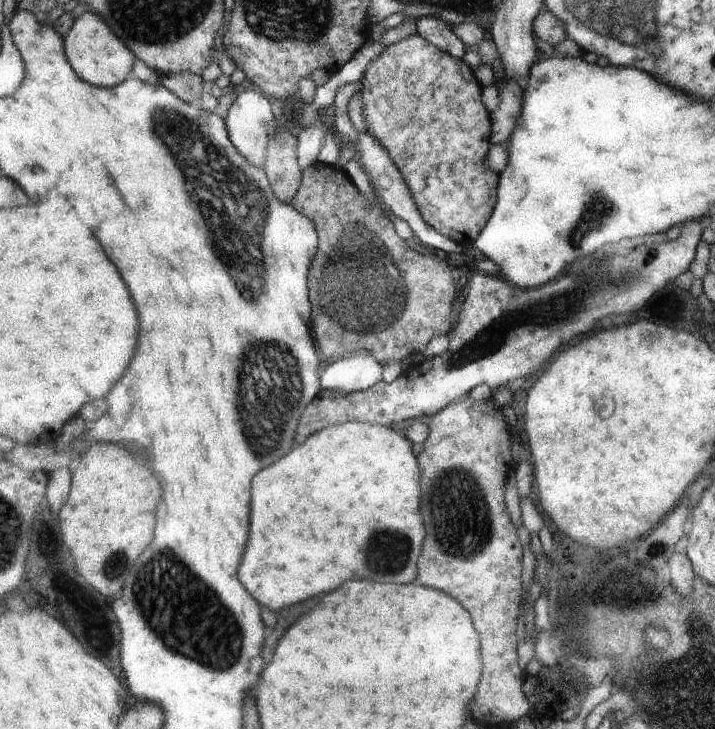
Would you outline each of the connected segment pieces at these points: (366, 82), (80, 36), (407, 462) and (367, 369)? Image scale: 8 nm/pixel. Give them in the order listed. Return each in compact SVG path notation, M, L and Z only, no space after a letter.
M419 34L410 36L401 42L387 46L381 53L381 56L369 63L366 68L365 76L362 79L362 94L364 98L364 107L366 117L370 126L370 132L373 136L387 149L391 159L395 161L395 164L399 164L399 168L412 190L415 202L422 212L423 218L433 227L435 230L450 236L461 244L466 244L468 247L473 248L475 240L482 234L482 230L490 222L491 215L494 214L495 205L498 203L498 186L500 174L496 170L488 165L488 154L493 141L491 137L493 135L492 120L490 112L485 108L483 100L481 100L481 90L483 87L475 74L462 59L451 56L451 53L445 52L438 46L435 46L426 37Z
M85 11L75 19L64 43L71 67L83 80L95 86L113 88L132 76L136 54L109 28L106 21L93 11Z
M349 421L324 428L319 434L311 436L311 440L307 440L307 444L295 448L293 452L289 452L289 456L285 456L271 468L259 472L259 476L255 476L255 484L253 484L251 540L249 540L243 564L239 568L239 578L241 578L243 586L263 606L269 606L271 610L281 610L281 608L289 608L299 602L305 602L309 598L333 592L347 580L373 580L373 582L393 582L393 584L409 584L411 580L415 580L417 578L417 560L421 556L421 548L427 538L427 530L423 526L423 516L421 516L419 482L421 482L423 470L421 470L422 465L419 464L418 456L413 454L411 445L412 442L405 434L395 431L393 428L367 422Z
M362 350L349 357L326 361L320 372L322 388L351 394L369 391L384 380L384 366L369 351Z

